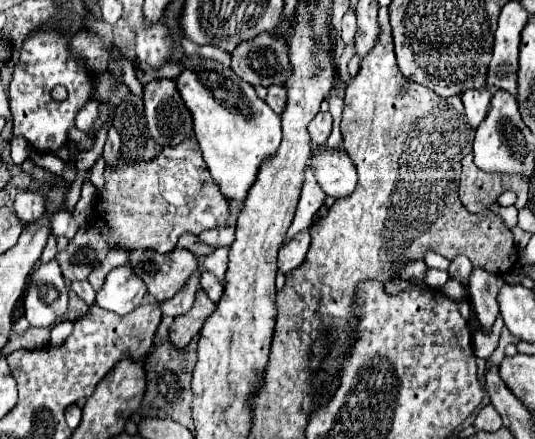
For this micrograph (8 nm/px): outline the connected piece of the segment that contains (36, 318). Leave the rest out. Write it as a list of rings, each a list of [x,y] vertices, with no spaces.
[[[57,259],[41,263],[25,295],[25,317],[31,327],[51,327],[67,313],[67,285]]]

